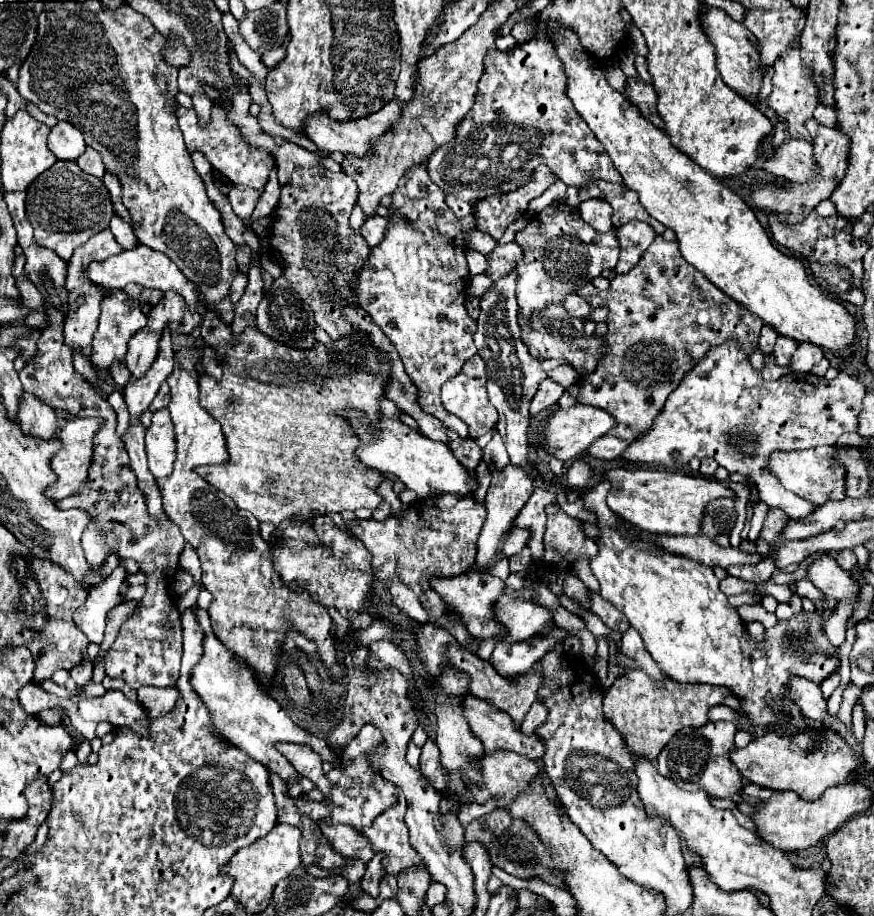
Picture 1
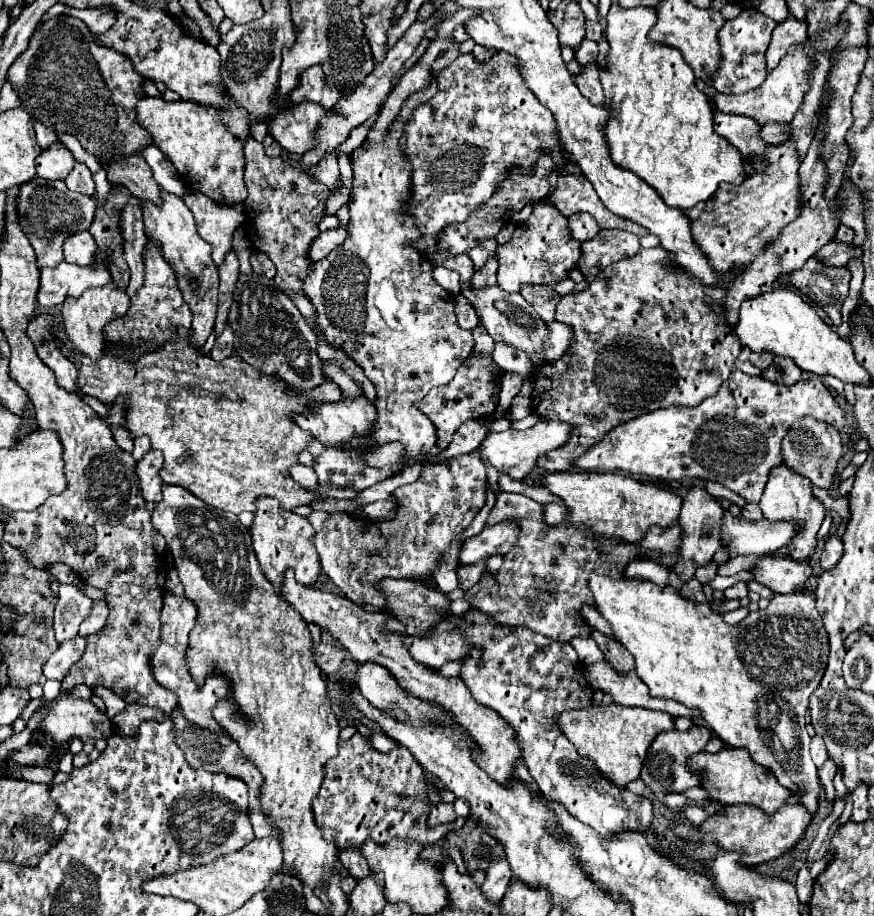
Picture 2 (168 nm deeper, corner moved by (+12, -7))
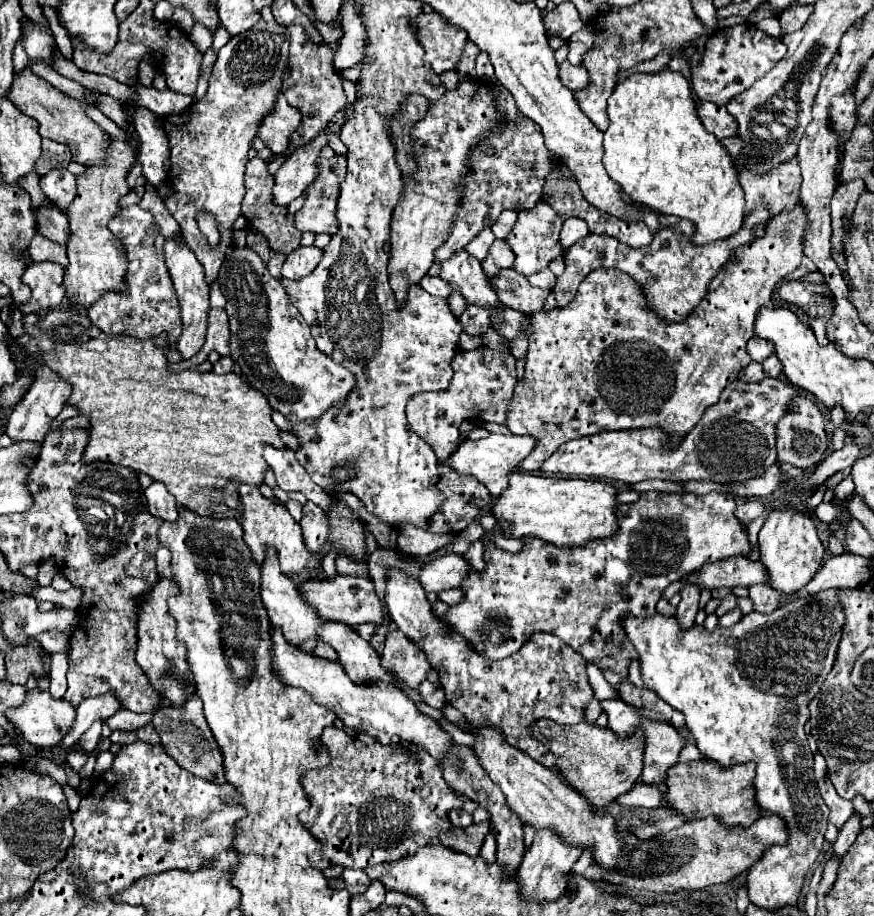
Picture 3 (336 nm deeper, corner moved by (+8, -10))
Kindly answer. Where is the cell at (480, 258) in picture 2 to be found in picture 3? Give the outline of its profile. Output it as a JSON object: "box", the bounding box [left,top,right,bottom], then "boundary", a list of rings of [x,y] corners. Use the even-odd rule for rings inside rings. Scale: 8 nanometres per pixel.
{"box":[465,227,495,261],"boundary":[[[485,227],[485,231],[481,231],[481,235],[477,235],[477,239],[473,239],[473,243],[469,243],[469,247],[465,247],[465,249],[467,249],[469,255],[473,255],[475,259],[483,261],[493,241],[495,241],[495,237],[493,237],[491,229]]]}

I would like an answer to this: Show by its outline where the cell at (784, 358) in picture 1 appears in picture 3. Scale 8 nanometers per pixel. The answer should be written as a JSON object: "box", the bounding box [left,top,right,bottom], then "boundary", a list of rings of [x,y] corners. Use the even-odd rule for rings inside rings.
{"box":[747,337,773,363],"boundary":[[[751,337],[751,341],[747,343],[747,351],[749,351],[749,355],[751,355],[751,359],[753,361],[757,361],[757,363],[761,363],[761,359],[765,359],[765,357],[769,357],[771,353],[773,353],[773,343],[771,341],[765,341],[765,339],[761,339],[761,337]]]}

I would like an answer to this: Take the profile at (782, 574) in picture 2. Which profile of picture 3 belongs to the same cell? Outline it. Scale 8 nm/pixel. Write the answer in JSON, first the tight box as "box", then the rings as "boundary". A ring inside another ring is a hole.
{"box":[683,557,767,589],"boundary":[[[733,557],[707,563],[707,567],[701,567],[701,571],[693,571],[689,577],[685,577],[683,583],[701,583],[703,589],[717,589],[735,585],[749,587],[755,583],[765,583],[765,579],[767,571],[759,561],[751,563],[747,557]]]}

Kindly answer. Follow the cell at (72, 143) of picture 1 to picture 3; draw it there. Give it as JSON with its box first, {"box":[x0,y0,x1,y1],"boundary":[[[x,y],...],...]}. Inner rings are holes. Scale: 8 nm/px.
{"box":[41,169,77,211],"boundary":[[[67,169],[49,171],[45,177],[41,177],[41,191],[59,211],[65,211],[77,195],[75,175],[71,175]]]}

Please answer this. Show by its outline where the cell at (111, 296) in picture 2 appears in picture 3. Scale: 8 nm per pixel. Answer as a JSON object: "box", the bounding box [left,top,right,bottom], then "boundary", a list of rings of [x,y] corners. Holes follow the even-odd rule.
{"box":[63,101,139,309],"boundary":[[[123,101],[123,107],[129,113],[129,127],[123,129],[127,139],[109,135],[109,155],[105,157],[105,163],[101,163],[101,167],[85,167],[85,175],[77,177],[77,197],[65,211],[69,219],[69,265],[65,267],[63,283],[67,297],[85,309],[105,293],[125,289],[125,249],[121,241],[107,229],[107,223],[119,209],[119,199],[131,191],[127,185],[127,175],[135,165],[139,151],[139,139],[131,125],[131,113],[137,109],[137,105],[133,101]]]}

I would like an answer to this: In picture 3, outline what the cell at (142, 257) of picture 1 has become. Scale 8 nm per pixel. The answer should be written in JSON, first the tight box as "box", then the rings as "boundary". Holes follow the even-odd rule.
{"box":[17,261,63,313],"boundary":[[[51,261],[27,267],[21,281],[31,289],[31,299],[17,309],[23,313],[37,313],[43,307],[59,307],[63,301],[63,271],[61,265]]]}

